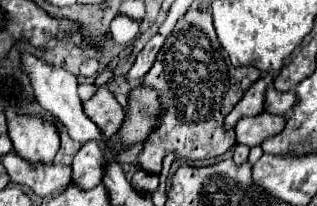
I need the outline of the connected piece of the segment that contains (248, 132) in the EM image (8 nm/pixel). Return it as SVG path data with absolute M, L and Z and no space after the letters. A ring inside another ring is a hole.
M261 112L257 116L241 118L235 126L237 144L245 146L259 146L265 138L281 132L285 128L285 116L277 116L271 112Z

